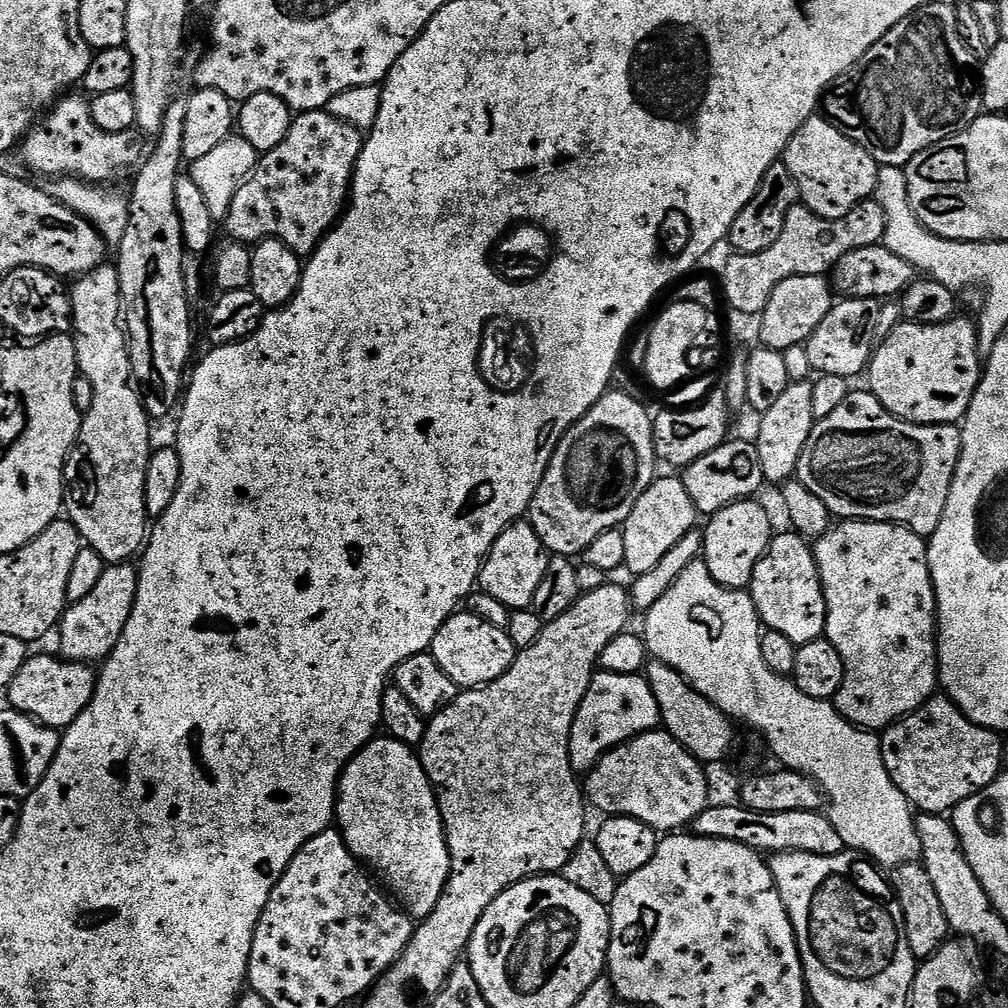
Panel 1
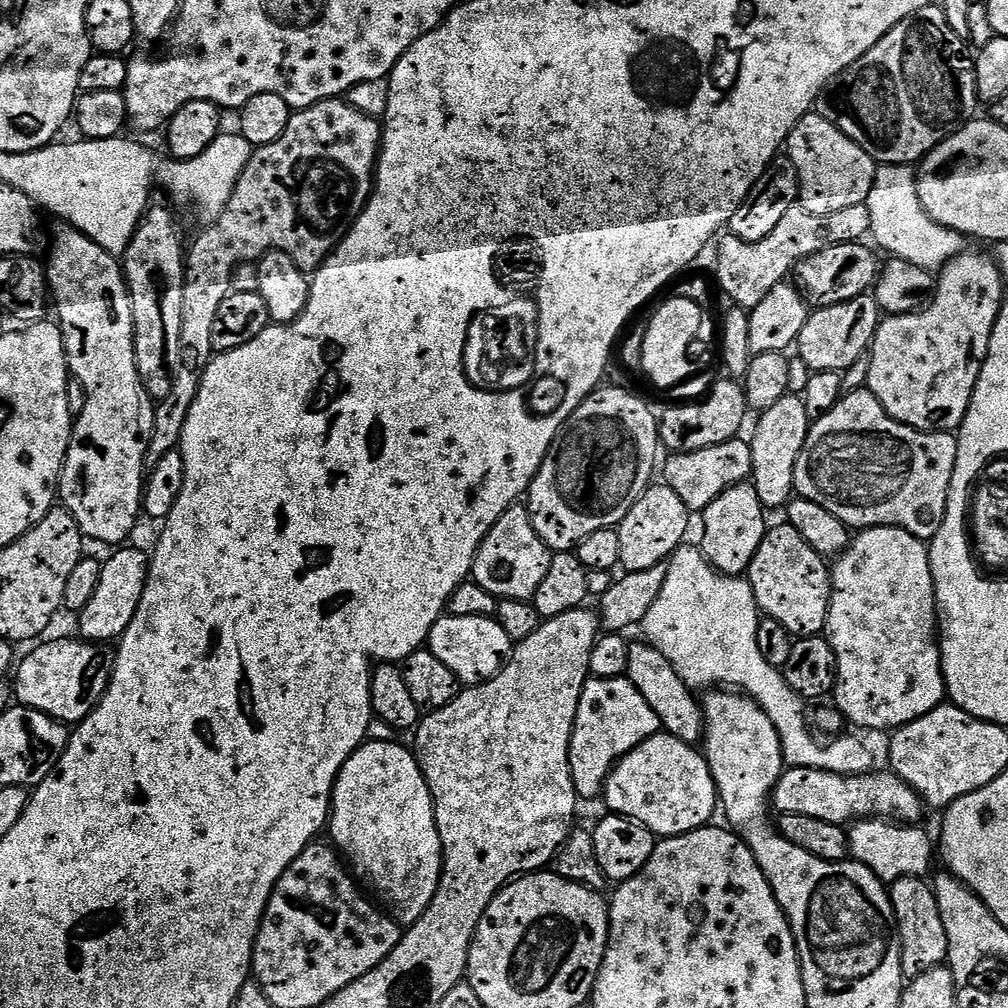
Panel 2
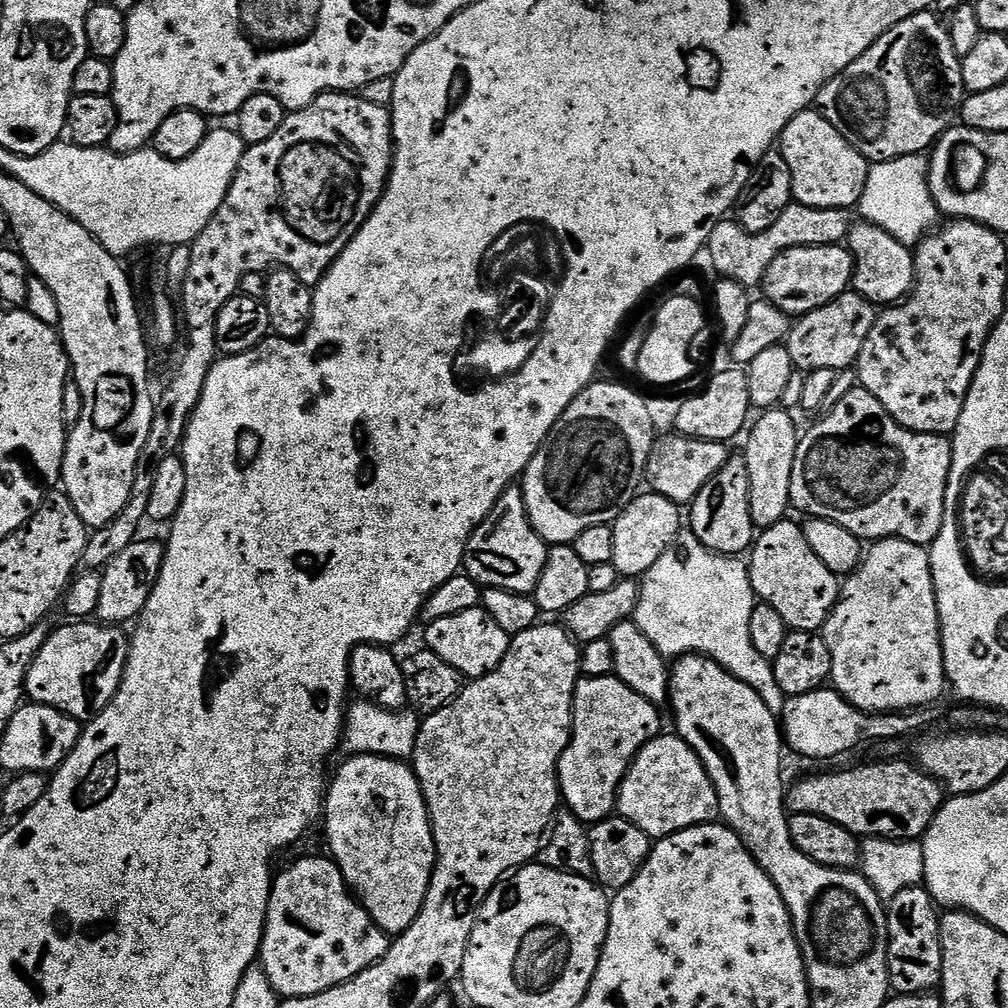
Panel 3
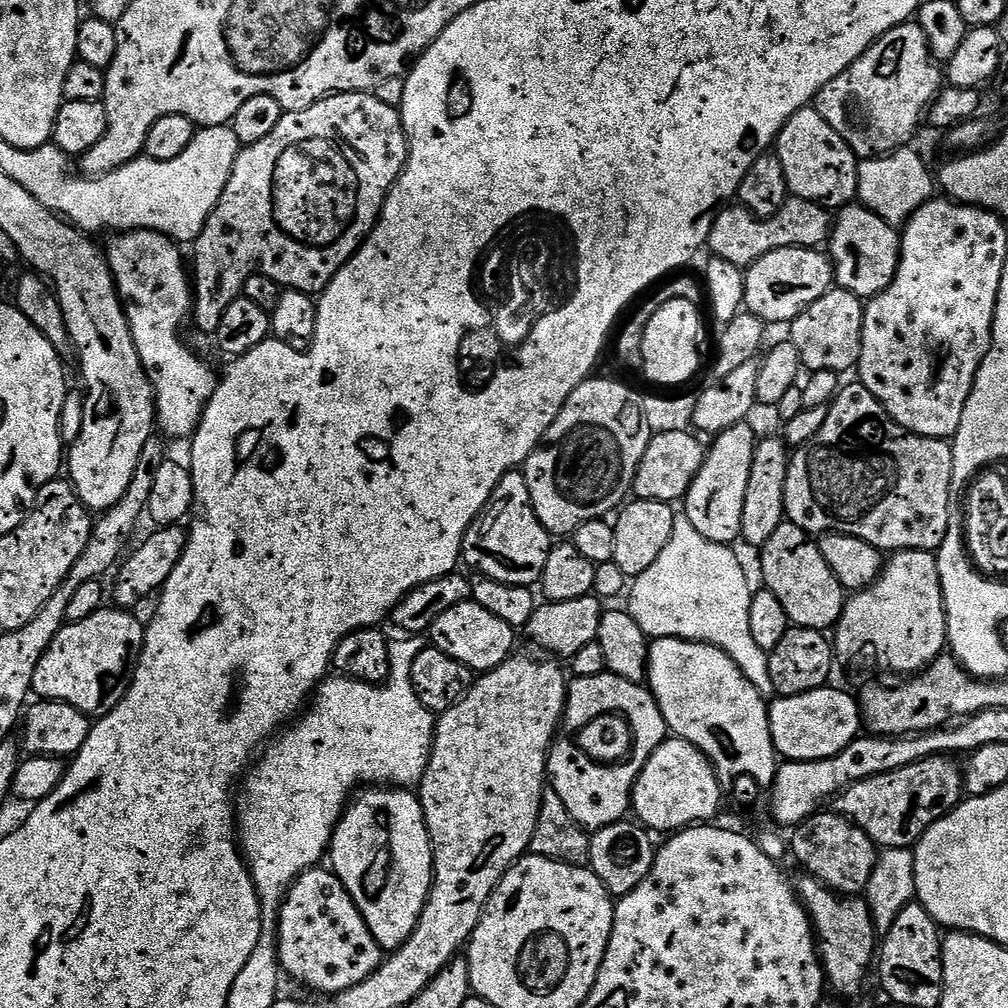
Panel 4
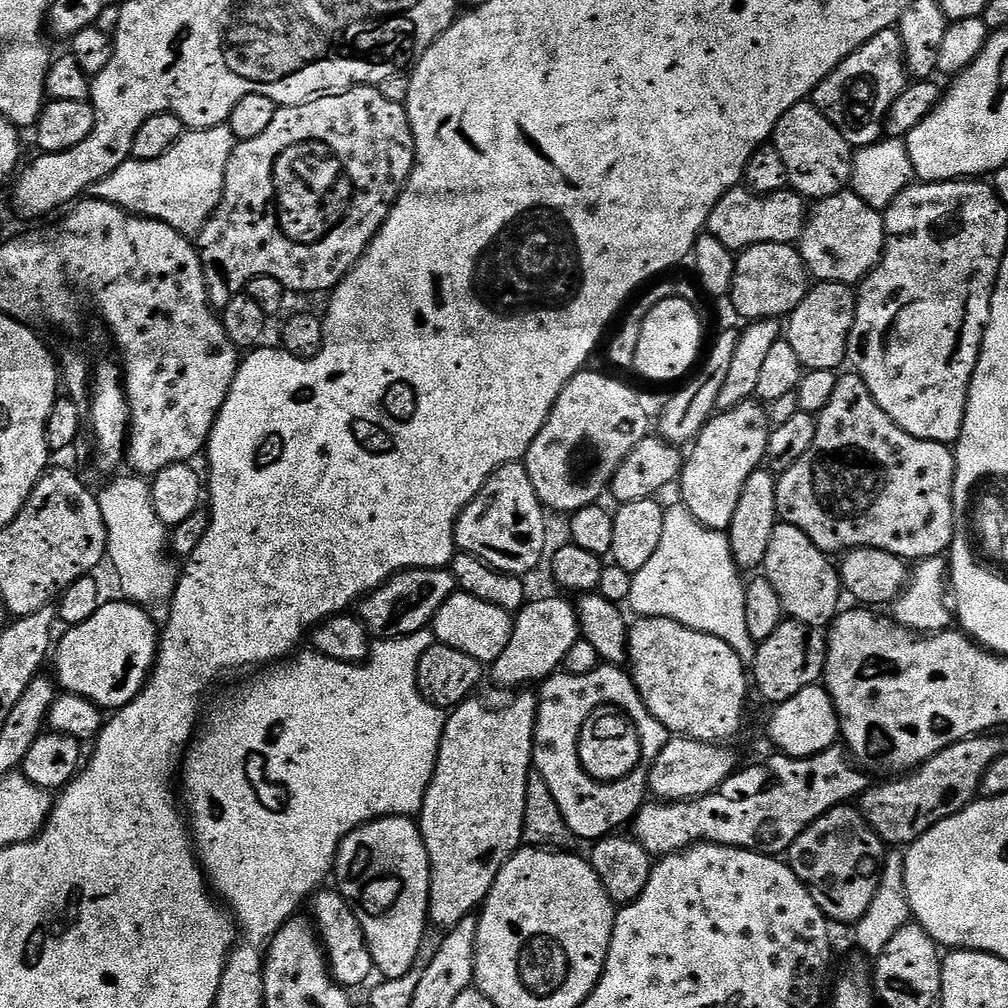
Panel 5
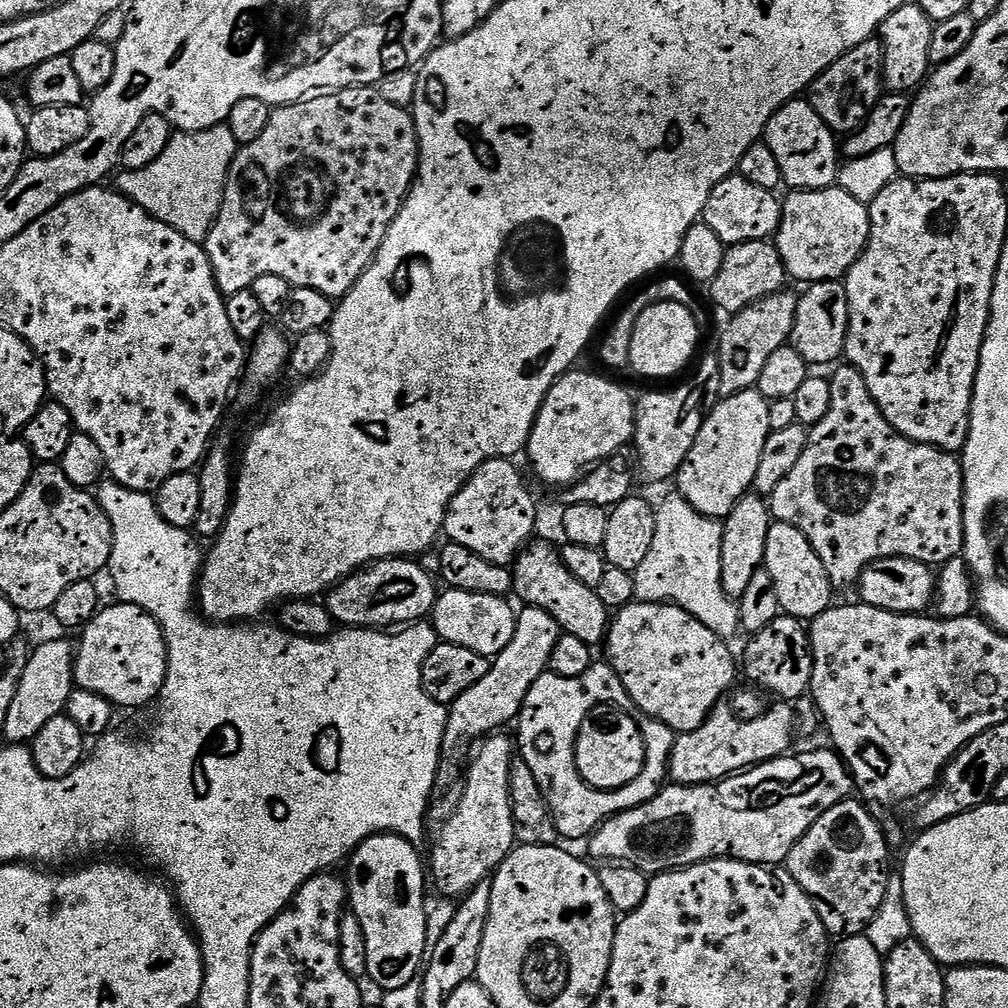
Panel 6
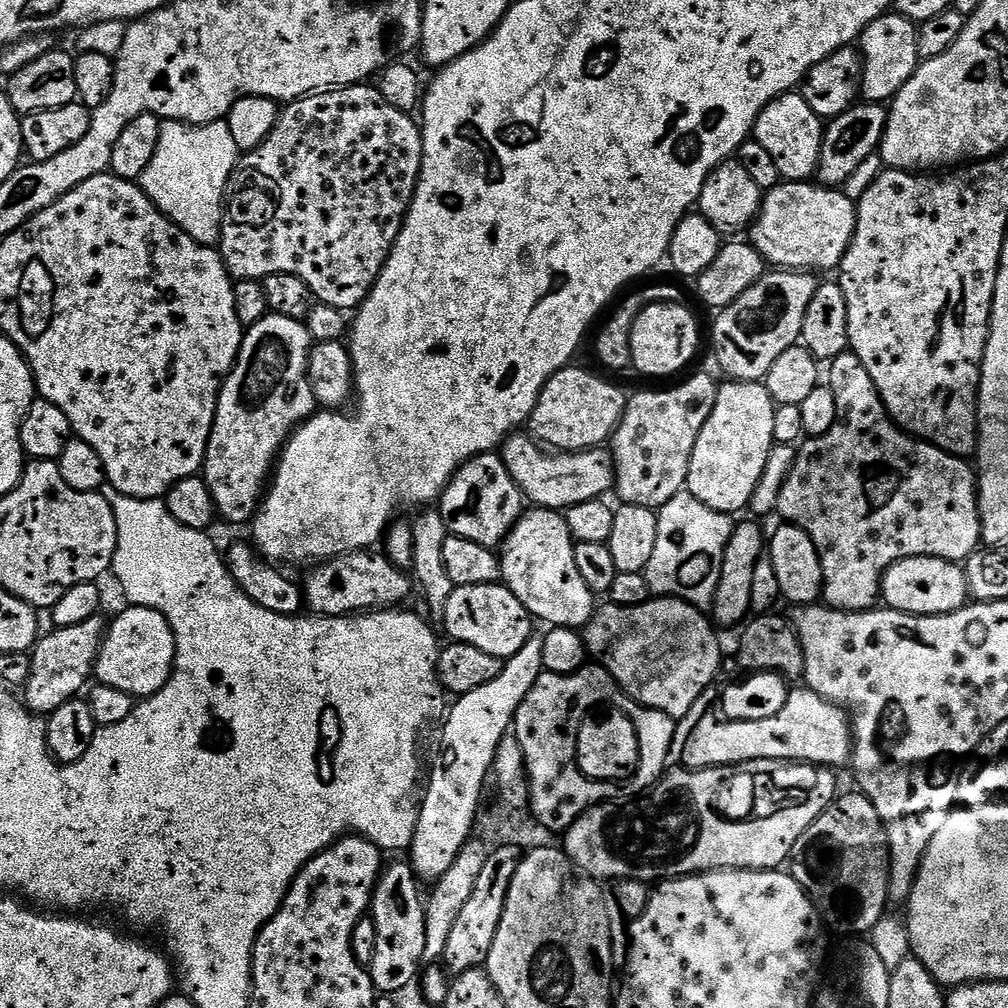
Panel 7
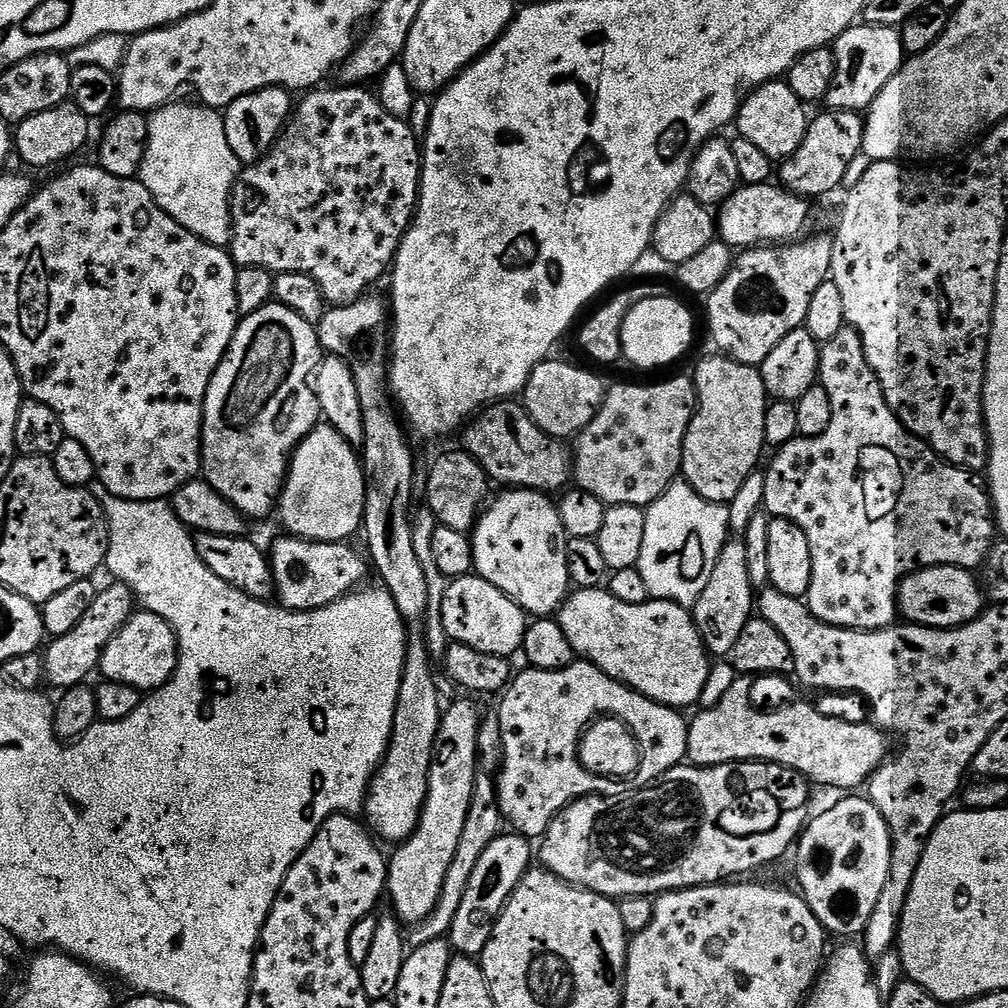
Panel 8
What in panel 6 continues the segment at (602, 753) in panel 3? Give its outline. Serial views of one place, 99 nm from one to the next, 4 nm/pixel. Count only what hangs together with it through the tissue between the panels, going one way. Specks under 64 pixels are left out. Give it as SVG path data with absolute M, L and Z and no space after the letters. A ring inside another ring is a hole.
M594 662L588 667L586 674L578 678L562 678L547 671L537 678L534 686L524 695L524 704L520 708L518 723L515 725L517 728L514 740L518 745L519 759L524 760L526 766L530 766L530 774L534 774L534 782L542 792L542 798L554 820L554 826L565 841L580 839L583 841L591 837L592 833L611 816L650 802L650 798L657 796L668 776L668 760L672 756L673 746L676 745L677 733L638 708L638 714L641 714L640 722L644 728L644 744L648 746L646 770L642 772L638 782L632 784L632 788L628 784L616 792L590 790L588 786L582 784L582 780L578 780L574 772L570 748L572 738L578 732L576 726L580 718L596 702L610 706L626 706L626 712L630 716L634 714L636 708L626 694L618 674L606 662Z

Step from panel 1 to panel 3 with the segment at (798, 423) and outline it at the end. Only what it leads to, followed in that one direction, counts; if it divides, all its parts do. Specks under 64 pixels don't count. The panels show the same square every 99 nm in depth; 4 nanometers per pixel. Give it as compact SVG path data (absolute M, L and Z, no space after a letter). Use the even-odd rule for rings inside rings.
M779 406L761 411L757 416L760 417L757 418L756 425L754 420L747 429L748 445L742 449L742 455L750 474L750 518L757 529L763 530L785 519L792 508L790 482L801 433L796 432L796 424L792 421L793 413Z

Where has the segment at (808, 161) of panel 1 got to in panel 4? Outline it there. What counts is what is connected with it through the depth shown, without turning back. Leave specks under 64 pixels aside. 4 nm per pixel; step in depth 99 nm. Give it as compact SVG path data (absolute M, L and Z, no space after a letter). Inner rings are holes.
M815 107L798 110L789 118L776 137L774 151L782 162L792 196L822 204L829 210L840 210L857 199L858 158L838 130L834 130L834 126L830 126L830 122L826 122L826 118L822 118Z

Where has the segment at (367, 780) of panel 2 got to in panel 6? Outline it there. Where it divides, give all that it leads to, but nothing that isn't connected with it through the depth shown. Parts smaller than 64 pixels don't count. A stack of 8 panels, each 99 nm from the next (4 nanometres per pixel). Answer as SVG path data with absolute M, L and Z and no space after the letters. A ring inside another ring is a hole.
M384 832L380 836L366 838L347 857L348 890L347 903L351 915L358 918L362 926L362 934L366 934L366 973L385 993L406 986L415 975L421 974L422 963L425 961L426 922L429 909L424 906L424 880L426 884L426 864L420 861L417 845L411 844L406 838L396 836L393 832Z

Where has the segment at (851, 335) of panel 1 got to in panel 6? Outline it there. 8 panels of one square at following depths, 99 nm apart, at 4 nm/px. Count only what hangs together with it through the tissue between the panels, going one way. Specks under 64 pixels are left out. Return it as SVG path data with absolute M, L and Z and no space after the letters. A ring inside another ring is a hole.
M823 280L817 284L809 284L803 290L805 292L799 293L796 302L791 347L802 354L809 366L835 365L844 356L844 343L850 322L850 306L844 285L840 280Z

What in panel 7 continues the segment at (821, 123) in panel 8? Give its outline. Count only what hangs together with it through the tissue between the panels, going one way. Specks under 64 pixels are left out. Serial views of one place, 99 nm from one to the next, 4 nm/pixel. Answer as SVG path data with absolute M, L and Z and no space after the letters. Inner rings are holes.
M860 102L848 108L842 114L831 117L824 124L824 136L821 138L820 157L816 162L815 175L819 183L825 186L842 186L866 162L866 158L877 155L880 142L884 137L888 108L880 102Z

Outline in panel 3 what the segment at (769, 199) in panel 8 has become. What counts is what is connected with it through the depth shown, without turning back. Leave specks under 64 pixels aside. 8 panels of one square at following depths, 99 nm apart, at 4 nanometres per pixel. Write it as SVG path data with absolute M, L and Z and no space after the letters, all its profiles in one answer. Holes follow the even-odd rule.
M856 222L848 233L846 247L854 261L854 291L874 306L900 303L916 282L916 258L909 245L898 242L886 230L867 222Z

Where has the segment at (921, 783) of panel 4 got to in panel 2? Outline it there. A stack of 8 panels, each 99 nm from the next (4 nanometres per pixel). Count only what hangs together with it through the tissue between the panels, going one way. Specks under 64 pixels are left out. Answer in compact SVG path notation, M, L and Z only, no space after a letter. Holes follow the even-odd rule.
M785 767L784 773L774 786L770 804L775 811L777 808L777 813L786 816L818 818L818 822L841 826L873 818L916 826L921 823L924 812L926 813L926 805L920 795L890 770L873 770L861 772L858 776L843 776L817 768Z

